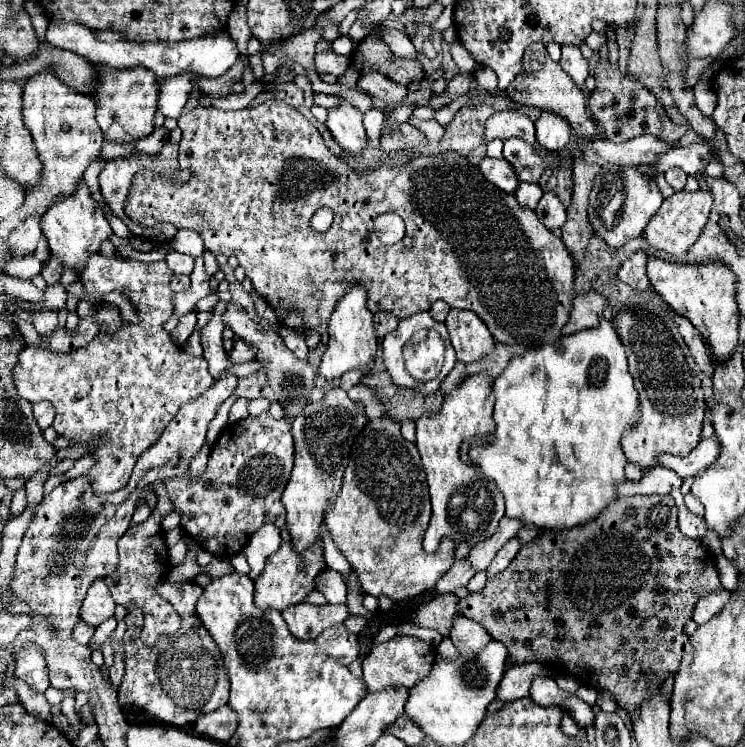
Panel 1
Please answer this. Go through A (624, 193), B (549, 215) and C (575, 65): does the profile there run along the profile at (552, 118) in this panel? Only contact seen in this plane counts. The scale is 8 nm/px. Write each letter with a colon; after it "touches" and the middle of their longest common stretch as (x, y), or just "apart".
A: apart
B: apart
C: apart

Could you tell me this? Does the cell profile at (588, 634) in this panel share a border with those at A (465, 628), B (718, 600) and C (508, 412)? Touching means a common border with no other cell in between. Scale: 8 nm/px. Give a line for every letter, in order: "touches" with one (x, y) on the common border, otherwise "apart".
A: touches (477, 623)
B: touches (701, 598)
C: touches (583, 522)

